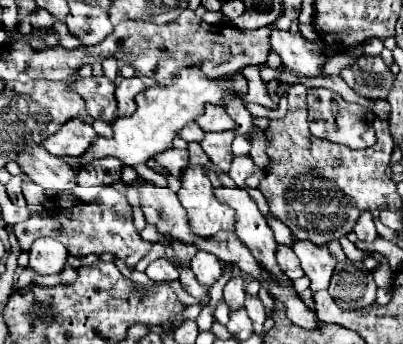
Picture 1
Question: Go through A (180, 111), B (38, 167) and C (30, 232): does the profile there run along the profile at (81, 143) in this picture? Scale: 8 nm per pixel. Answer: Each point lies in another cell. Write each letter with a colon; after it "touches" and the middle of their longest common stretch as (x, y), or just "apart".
A: touches (88, 147)
B: touches (49, 152)
C: apart

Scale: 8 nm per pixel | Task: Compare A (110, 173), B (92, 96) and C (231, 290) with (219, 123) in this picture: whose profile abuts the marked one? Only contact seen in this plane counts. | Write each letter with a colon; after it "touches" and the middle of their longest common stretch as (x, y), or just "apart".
A: apart
B: apart
C: apart

